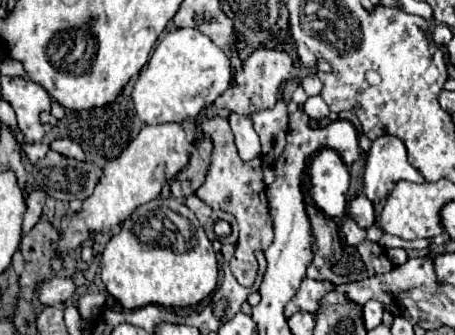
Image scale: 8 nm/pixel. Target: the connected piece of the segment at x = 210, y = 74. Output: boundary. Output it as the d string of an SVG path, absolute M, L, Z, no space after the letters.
M175 29L169 31L155 47L153 55L137 77L133 89L135 111L147 125L181 123L201 115L205 107L213 105L213 101L229 89L229 85L229 55L197 29Z

